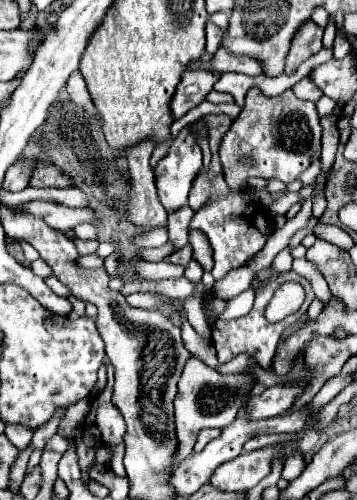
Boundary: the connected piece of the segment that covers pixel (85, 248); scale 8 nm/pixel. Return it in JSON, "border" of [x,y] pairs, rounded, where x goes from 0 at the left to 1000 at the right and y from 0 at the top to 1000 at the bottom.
{"border":[[[193,460],[193,464],[182,464],[182,472],[204,476],[210,496],[216,496],[216,504],[221,504],[227,512],[238,512],[238,508],[261,508],[261,504],[272,500],[272,480],[221,480],[199,460]]]}

